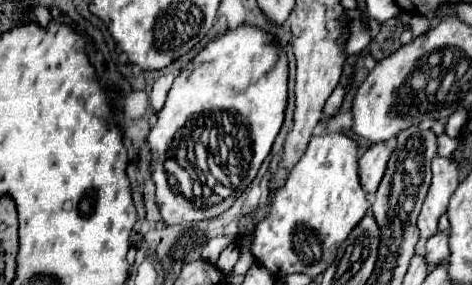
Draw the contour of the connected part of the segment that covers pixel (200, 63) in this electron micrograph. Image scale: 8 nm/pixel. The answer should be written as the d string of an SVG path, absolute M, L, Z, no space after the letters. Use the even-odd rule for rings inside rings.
M238 26L228 30L218 40L208 42L196 60L174 80L168 92L168 102L158 112L156 124L148 134L152 154L150 170L156 184L156 204L166 224L210 220L220 216L236 202L236 198L258 174L264 158L270 154L276 134L282 128L288 98L288 60L286 54L278 54L278 50L280 48L274 44L270 34L254 26ZM230 116L240 118L238 128L230 126Z

